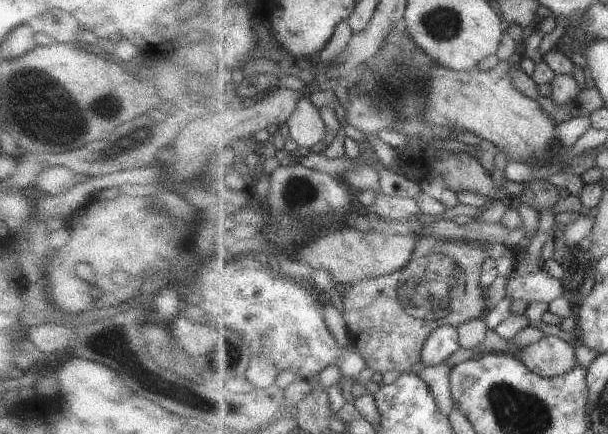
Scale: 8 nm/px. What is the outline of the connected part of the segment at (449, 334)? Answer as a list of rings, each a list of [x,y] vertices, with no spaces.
[[[447,324],[435,331],[427,340],[422,351],[422,362],[426,366],[441,365],[458,349],[461,349],[459,328]]]

